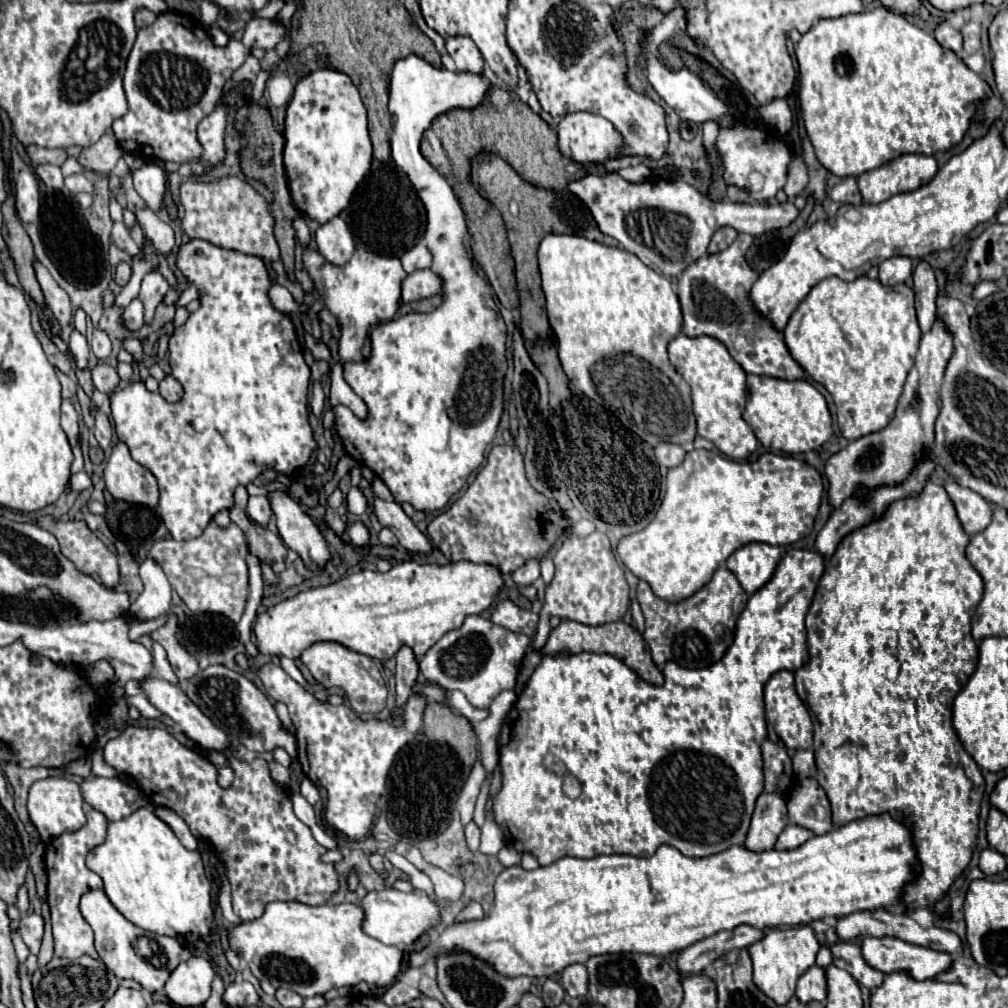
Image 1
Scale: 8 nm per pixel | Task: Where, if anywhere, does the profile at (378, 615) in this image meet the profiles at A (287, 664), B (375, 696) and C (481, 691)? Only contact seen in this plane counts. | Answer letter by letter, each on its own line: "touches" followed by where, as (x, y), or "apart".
A: touches (287, 657)
B: touches (340, 645)
C: touches (447, 633)

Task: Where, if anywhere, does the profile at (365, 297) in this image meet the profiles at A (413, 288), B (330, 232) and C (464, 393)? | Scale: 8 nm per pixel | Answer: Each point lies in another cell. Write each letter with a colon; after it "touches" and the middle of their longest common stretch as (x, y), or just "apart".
A: touches (401, 285)
B: touches (333, 262)
C: touches (353, 411)

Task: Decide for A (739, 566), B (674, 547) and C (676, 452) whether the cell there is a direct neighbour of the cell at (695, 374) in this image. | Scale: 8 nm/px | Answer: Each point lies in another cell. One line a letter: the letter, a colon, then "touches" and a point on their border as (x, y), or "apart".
A: apart
B: touches (728, 456)
C: apart

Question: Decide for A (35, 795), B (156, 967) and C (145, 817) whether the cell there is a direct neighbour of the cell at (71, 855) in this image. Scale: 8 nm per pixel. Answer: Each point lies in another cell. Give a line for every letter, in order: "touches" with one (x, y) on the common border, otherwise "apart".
A: touches (70, 830)
B: touches (87, 922)
C: touches (94, 848)

